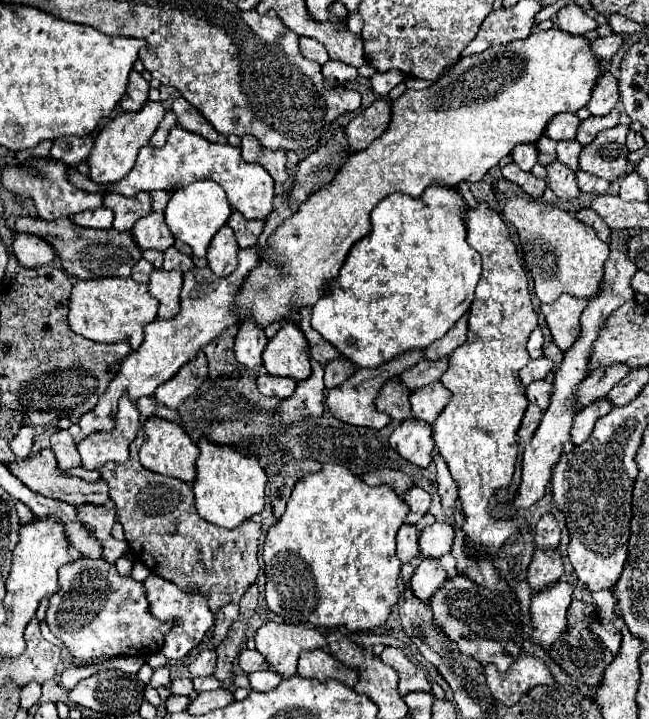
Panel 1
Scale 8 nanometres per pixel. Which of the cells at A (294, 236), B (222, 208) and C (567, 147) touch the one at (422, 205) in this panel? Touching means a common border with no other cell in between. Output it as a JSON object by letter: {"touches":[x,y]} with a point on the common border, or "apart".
{"A":{"touches":[371,228]},"B":"apart","C":"apart"}

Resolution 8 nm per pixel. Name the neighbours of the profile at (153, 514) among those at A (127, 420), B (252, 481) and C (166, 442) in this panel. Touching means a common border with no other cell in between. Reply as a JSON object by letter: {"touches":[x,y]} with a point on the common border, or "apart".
{"A":{"touches":[129,451]},"B":{"touches":[206,519]},"C":{"touches":[140,448]}}

